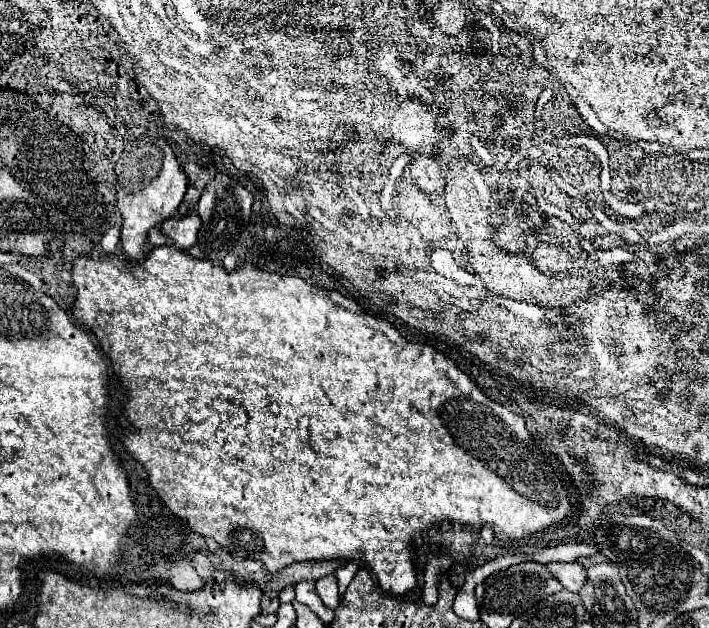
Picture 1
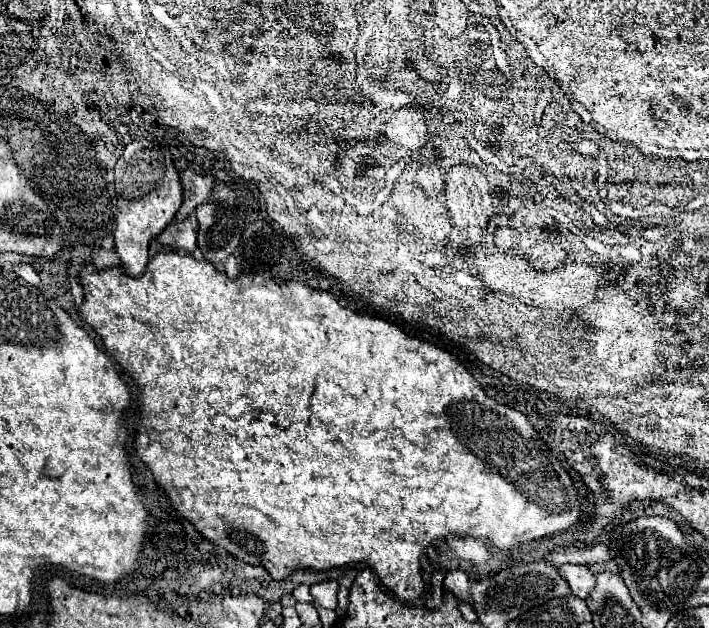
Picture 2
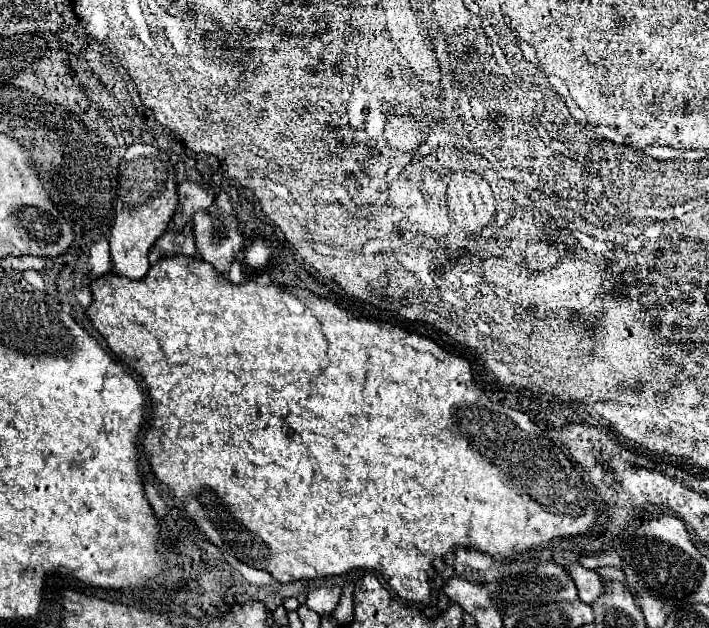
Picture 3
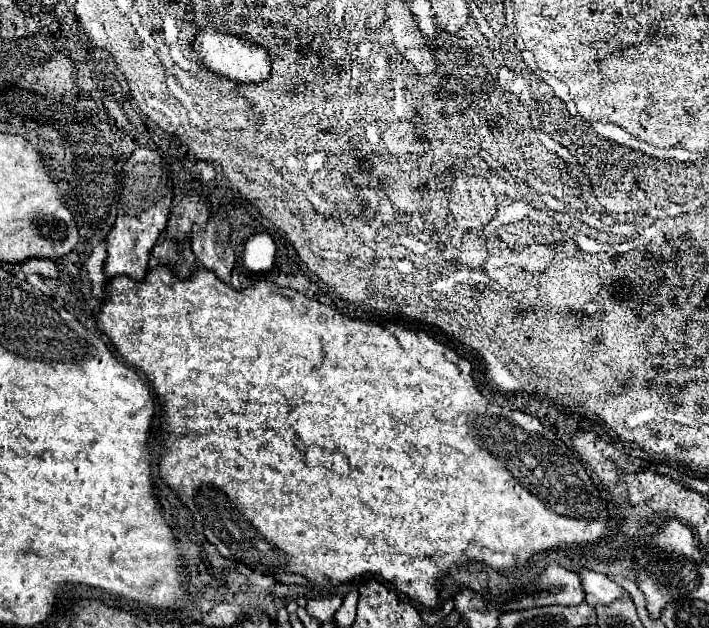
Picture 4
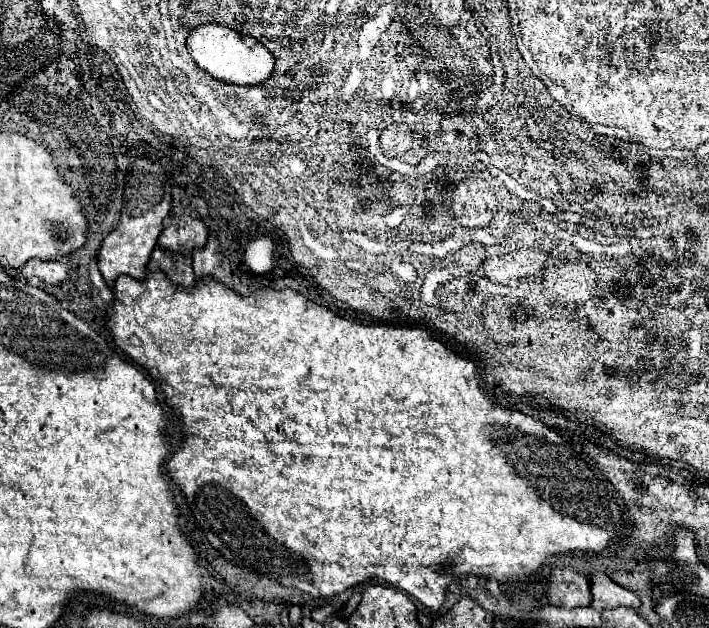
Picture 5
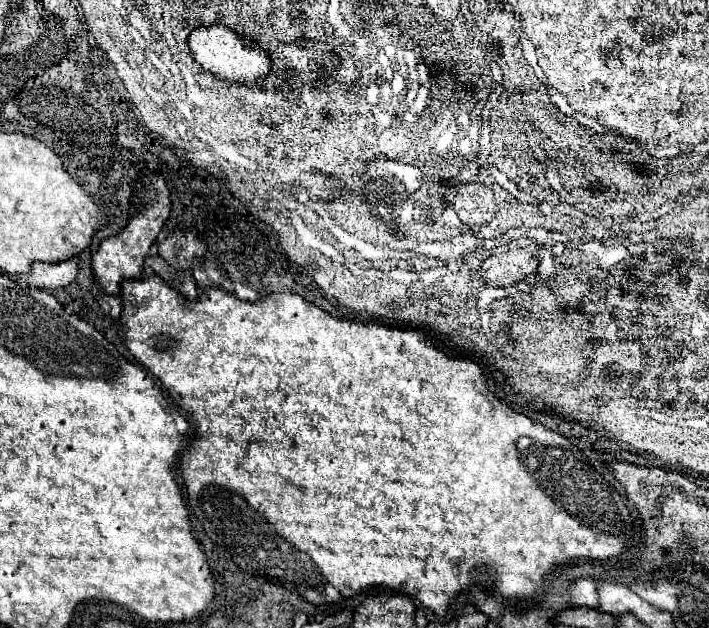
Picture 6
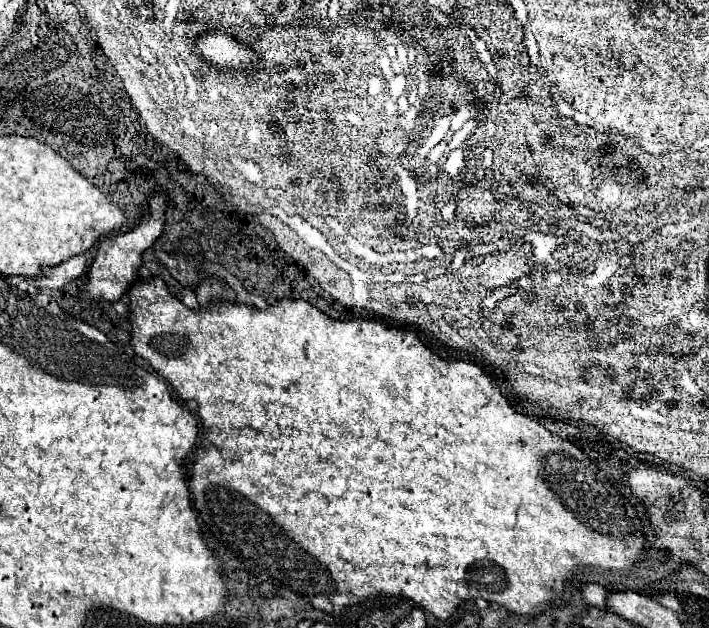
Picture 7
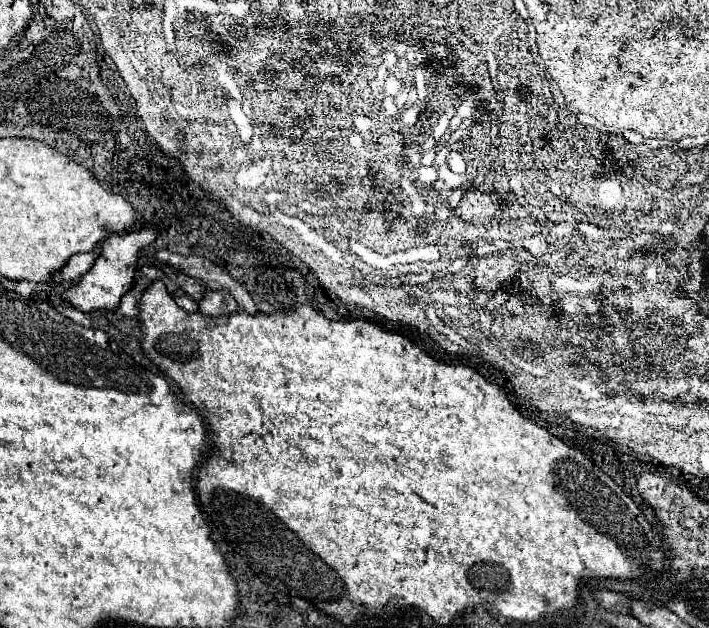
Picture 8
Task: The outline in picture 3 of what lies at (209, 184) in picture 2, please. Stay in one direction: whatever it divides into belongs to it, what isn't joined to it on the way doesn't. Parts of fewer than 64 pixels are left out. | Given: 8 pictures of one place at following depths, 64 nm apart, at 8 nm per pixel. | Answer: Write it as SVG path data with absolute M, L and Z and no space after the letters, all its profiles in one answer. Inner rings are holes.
M184 180L178 188L178 208L172 216L172 228L180 230L188 222L192 222L192 216L198 210L208 210L214 202L212 190L204 188L200 182L194 180Z

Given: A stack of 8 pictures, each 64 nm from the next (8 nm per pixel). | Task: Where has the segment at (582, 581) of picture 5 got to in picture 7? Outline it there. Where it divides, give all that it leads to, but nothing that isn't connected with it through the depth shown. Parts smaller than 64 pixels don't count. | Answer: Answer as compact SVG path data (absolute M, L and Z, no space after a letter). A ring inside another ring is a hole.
M586 584L584 590L582 590L582 596L584 596L584 600L590 606L596 606L596 608L606 610L606 600L608 600L610 592L604 586L600 586L600 584Z

